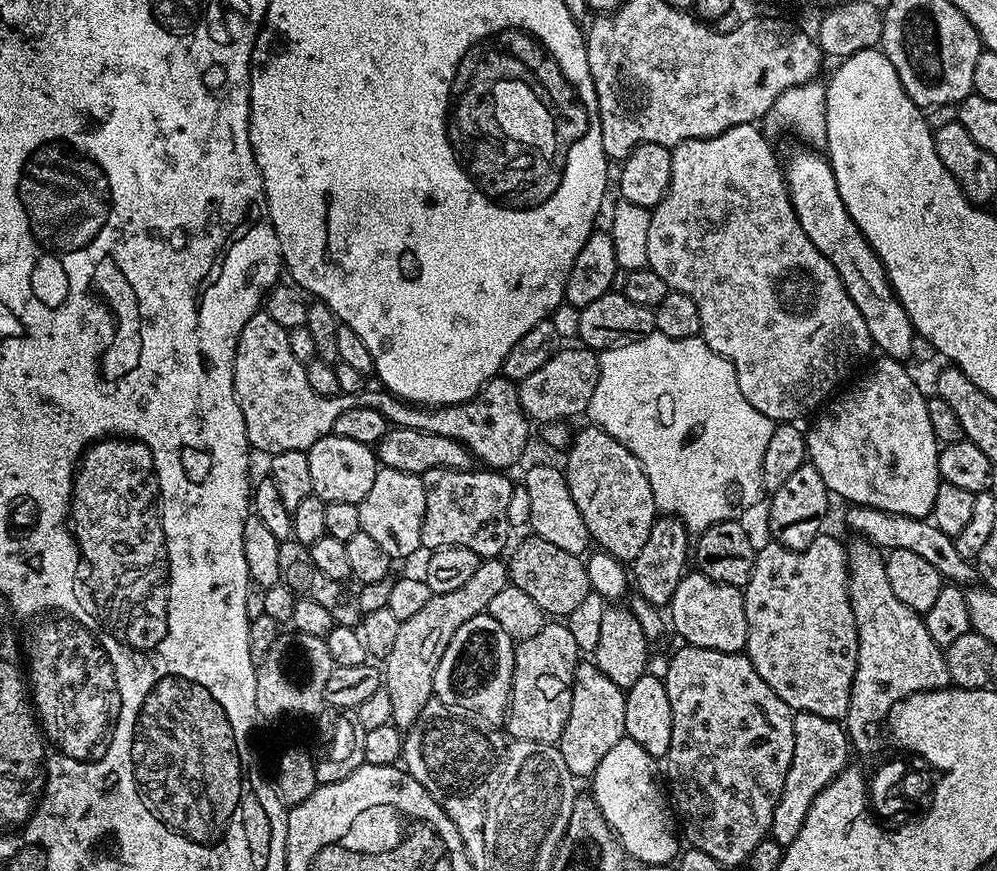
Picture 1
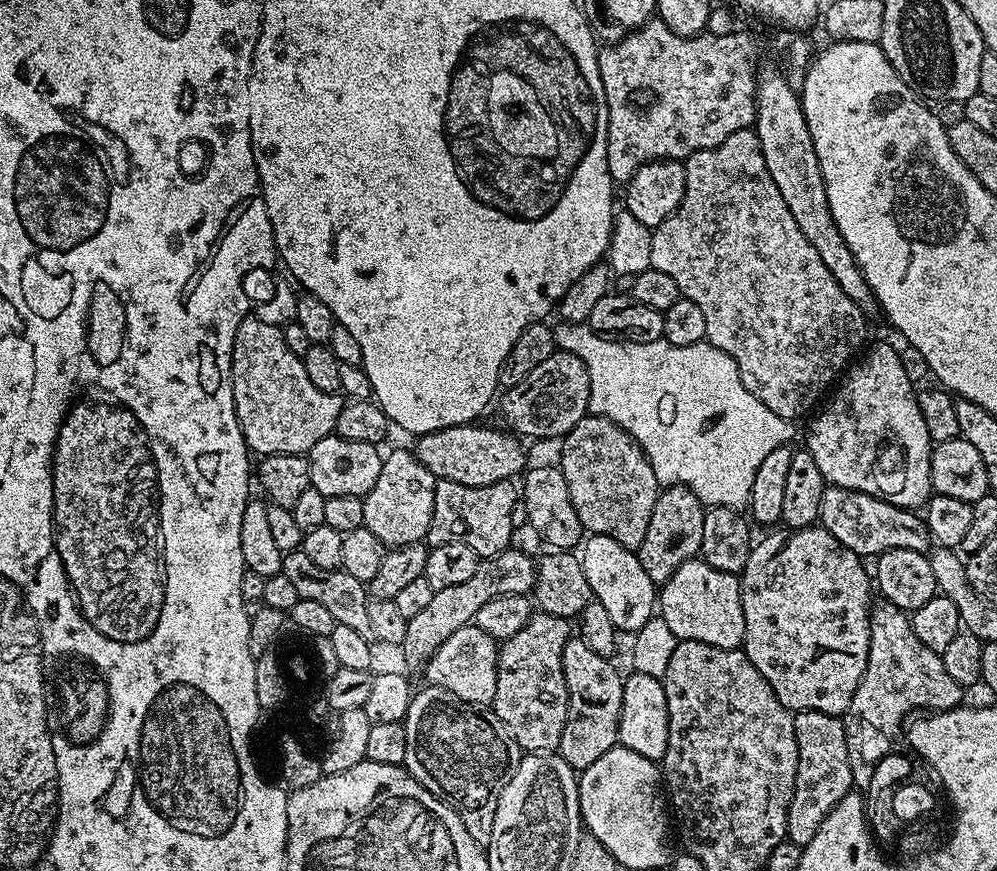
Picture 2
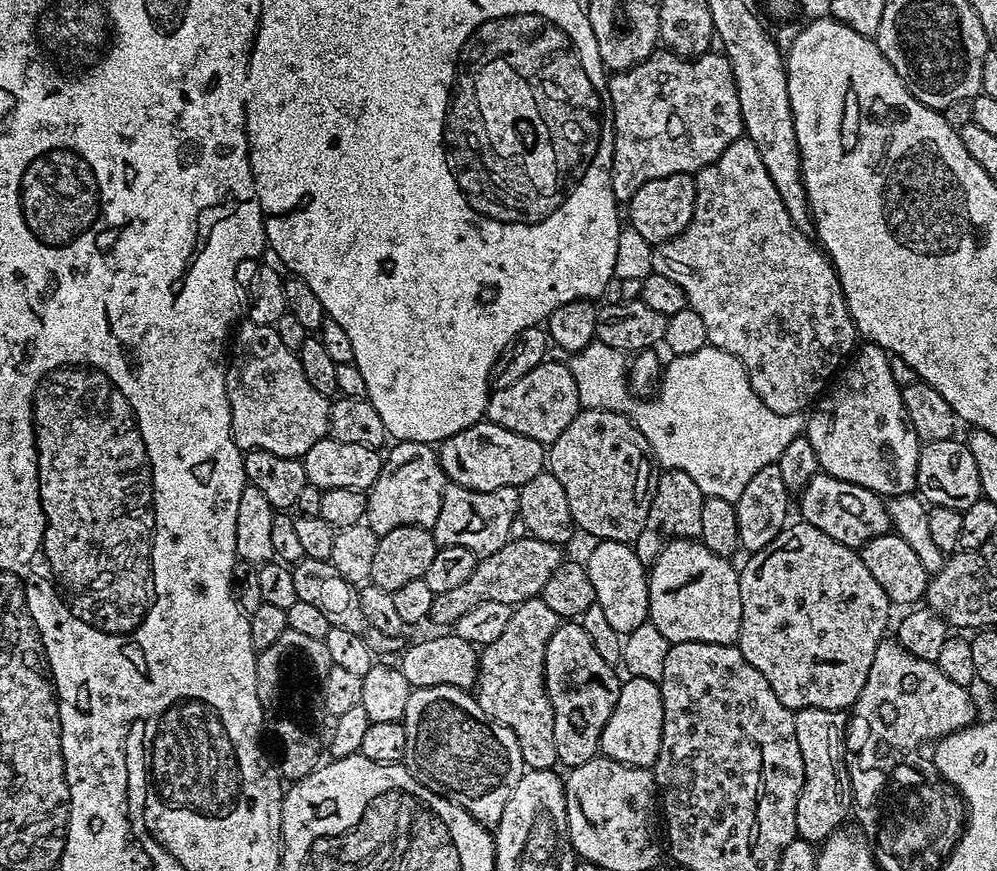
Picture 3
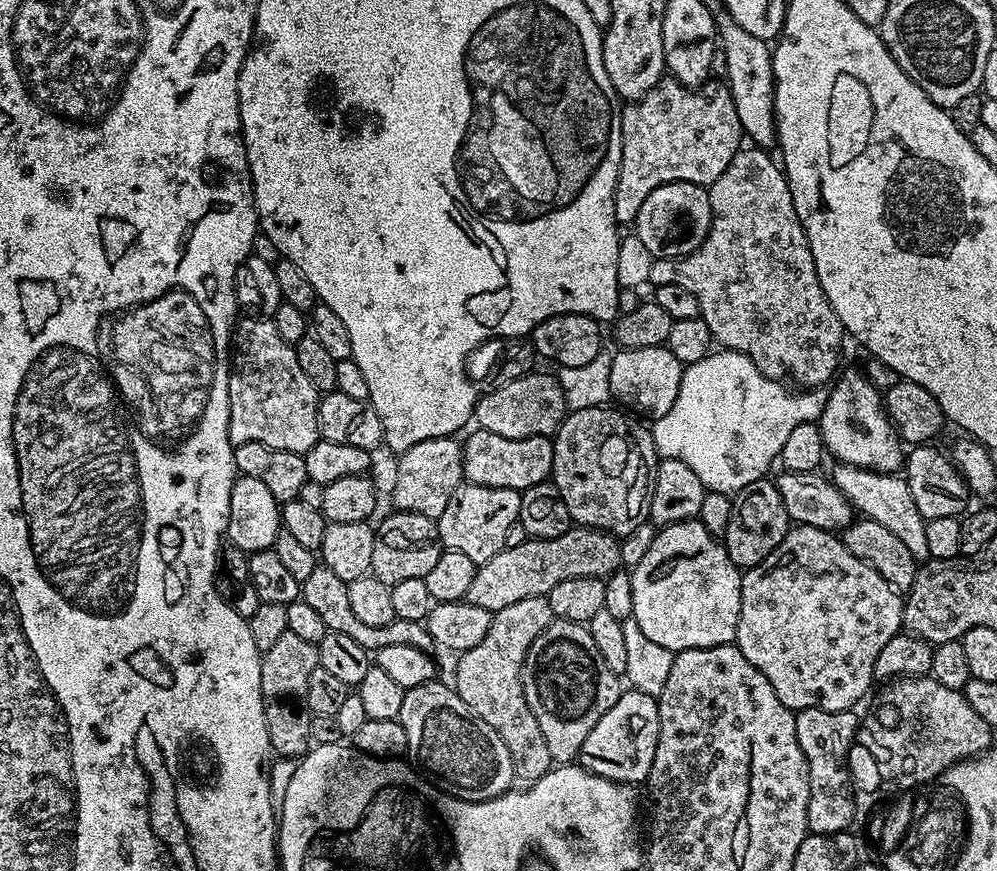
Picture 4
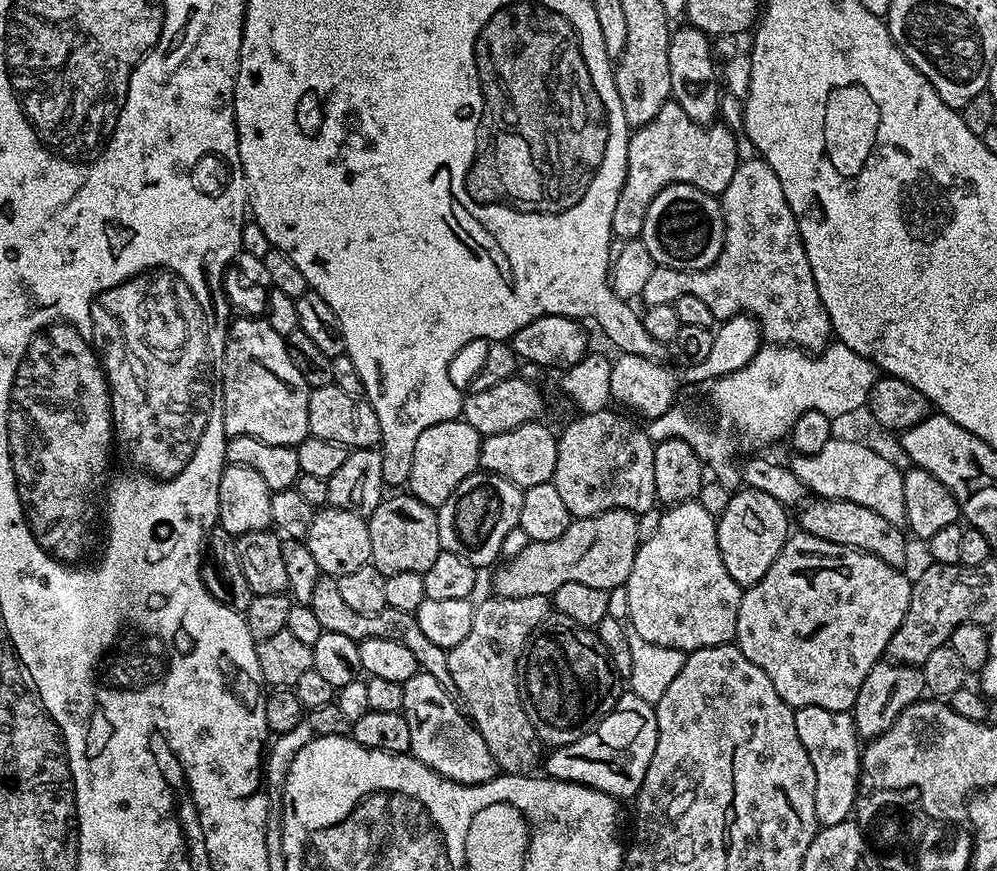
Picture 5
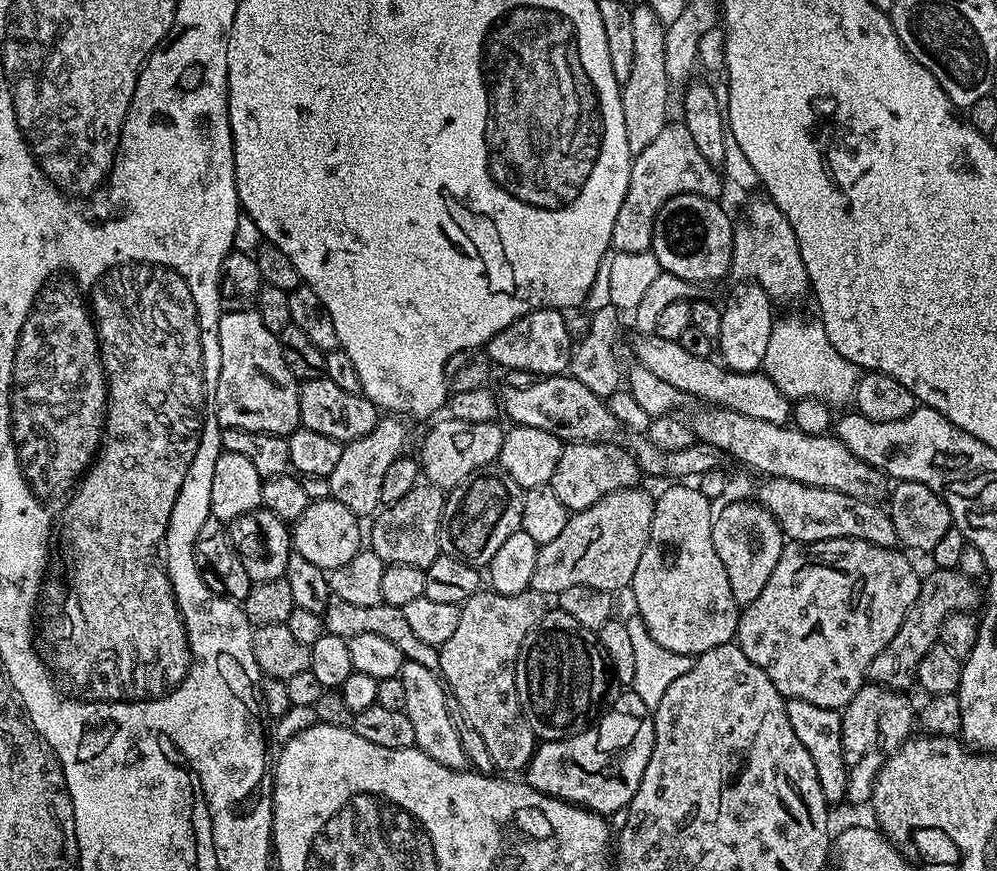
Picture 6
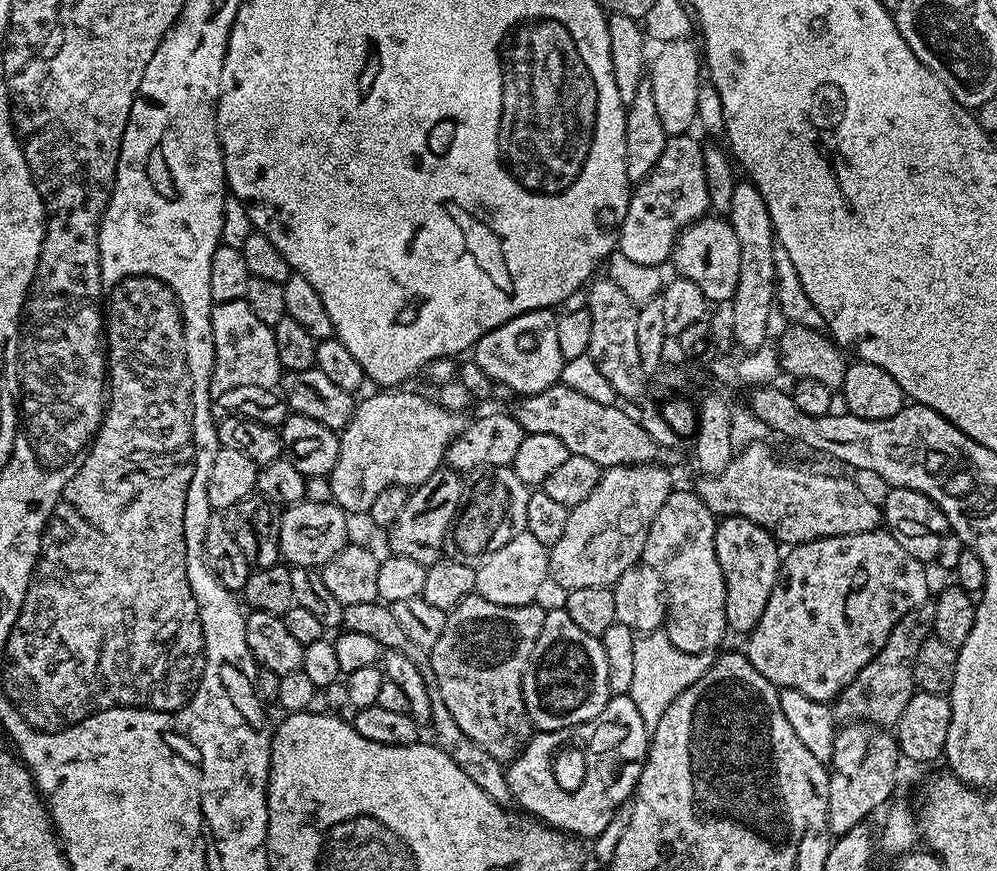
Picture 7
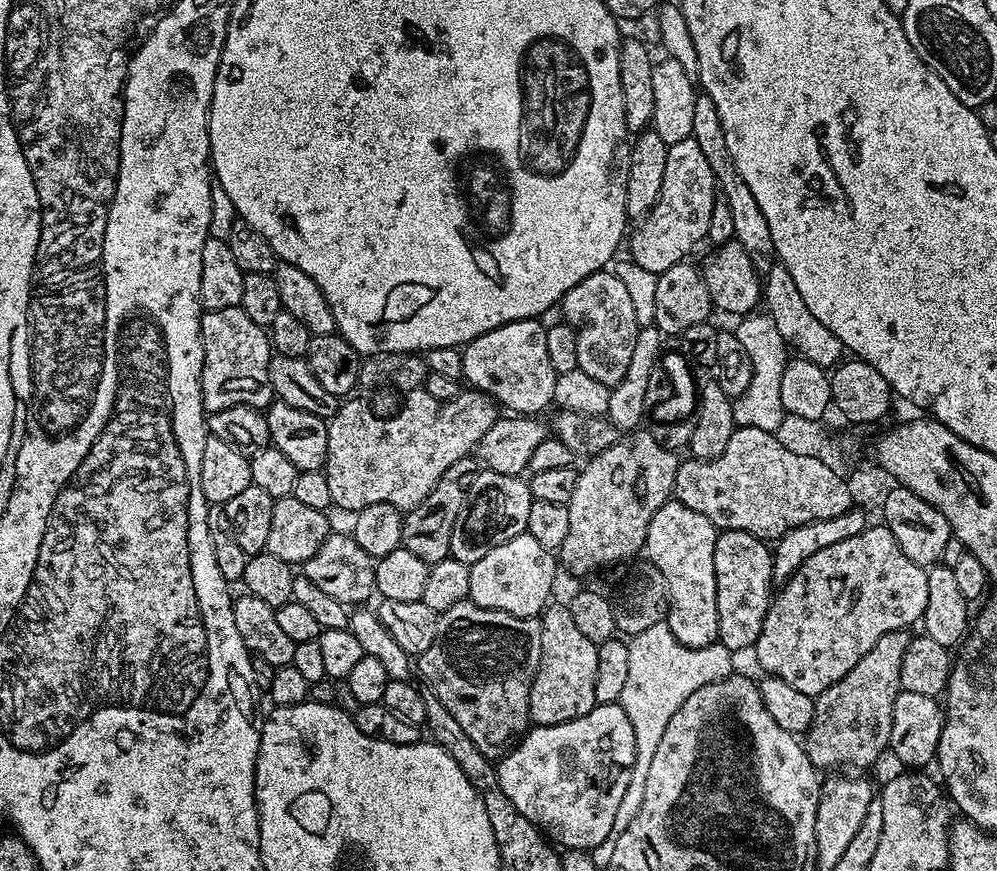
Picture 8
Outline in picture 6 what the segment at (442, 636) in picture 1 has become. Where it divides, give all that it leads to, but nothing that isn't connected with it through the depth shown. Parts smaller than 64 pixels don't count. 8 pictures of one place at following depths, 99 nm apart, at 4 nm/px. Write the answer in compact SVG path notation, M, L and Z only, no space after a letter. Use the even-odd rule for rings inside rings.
M637 486L611 492L594 506L571 513L566 530L562 530L554 542L539 545L531 591L555 594L569 586L594 586L616 594L619 588L627 589L634 578L634 570L638 570L642 550L646 550L656 505L653 493L642 489Z

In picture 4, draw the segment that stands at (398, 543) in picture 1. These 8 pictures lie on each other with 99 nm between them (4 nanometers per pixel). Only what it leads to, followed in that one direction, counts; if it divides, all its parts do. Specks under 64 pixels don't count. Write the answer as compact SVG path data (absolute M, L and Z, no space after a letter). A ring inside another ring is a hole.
M439 436L433 440L423 440L414 446L410 446L410 450L399 453L401 472L396 476L396 485L392 488L392 500L397 509L401 512L417 512L426 518L437 521L442 514L442 510L446 510L446 502L450 502L450 494L454 494L454 490L464 480L464 449L461 441L452 436Z

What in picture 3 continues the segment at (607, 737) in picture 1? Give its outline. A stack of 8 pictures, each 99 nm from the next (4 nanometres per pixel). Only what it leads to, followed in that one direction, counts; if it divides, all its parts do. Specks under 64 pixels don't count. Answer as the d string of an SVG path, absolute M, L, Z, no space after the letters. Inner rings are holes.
M561 622L558 630L554 630L554 634L550 634L550 642L546 642L546 658L544 659L544 688L548 692L548 697L552 703L554 710L554 750L556 751L556 759L561 765L565 764L565 769L571 770L582 766L586 762L590 762L600 752L600 739L602 738L602 730L606 726L606 722L610 722L610 714L614 710L614 706L618 702L618 694L620 693L621 677L616 677L617 669L606 662L606 658L598 655L598 650L594 650L594 645L590 642L590 637L586 634L586 630L579 622Z

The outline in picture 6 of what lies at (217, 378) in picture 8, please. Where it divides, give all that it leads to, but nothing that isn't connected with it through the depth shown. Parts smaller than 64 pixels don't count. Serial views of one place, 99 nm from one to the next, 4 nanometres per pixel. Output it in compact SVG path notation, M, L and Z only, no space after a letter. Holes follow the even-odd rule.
M254 310L225 311L218 326L220 373L214 401L214 415L221 429L241 428L285 438L301 427L298 414L300 384L282 358L277 333L266 330Z

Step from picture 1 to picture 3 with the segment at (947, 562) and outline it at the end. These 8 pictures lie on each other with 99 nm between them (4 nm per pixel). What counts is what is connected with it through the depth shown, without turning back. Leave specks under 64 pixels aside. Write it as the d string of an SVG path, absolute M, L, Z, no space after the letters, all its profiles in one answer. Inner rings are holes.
M817 473L800 493L800 512L803 523L822 530L824 534L848 548L860 549L871 538L891 531L887 503L868 488Z

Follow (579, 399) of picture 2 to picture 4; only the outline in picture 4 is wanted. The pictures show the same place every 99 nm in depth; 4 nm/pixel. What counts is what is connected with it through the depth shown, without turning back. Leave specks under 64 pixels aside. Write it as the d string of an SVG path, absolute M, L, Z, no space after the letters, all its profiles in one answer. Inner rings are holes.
M533 370L514 382L506 382L493 392L484 392L477 399L474 413L476 428L490 430L490 434L502 434L502 438L525 440L531 436L551 437L564 421L569 411L568 403L559 379L555 375L547 376L544 372Z

